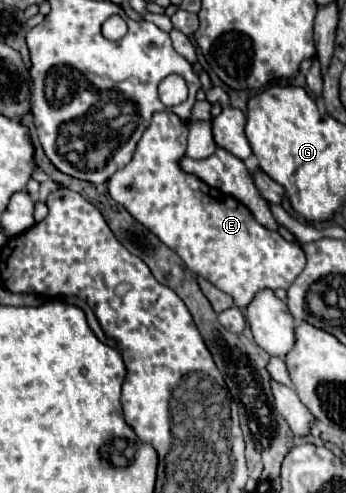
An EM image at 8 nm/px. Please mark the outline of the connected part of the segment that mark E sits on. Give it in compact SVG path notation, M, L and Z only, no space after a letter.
M156 112L136 146L132 162L120 168L108 180L108 194L118 204L126 206L132 218L142 226L146 226L154 236L158 236L162 244L170 246L184 260L190 272L206 278L216 288L230 294L234 306L246 310L246 306L254 300L254 294L258 290L264 288L286 290L304 270L306 256L298 244L286 242L278 232L270 232L262 224L258 224L250 214L250 210L236 198L230 198L228 194L224 198L220 190L206 186L206 182L194 178L194 174L186 174L180 168L180 160L186 154L186 138L188 138L188 122L182 122L182 118L178 118L174 112Z

